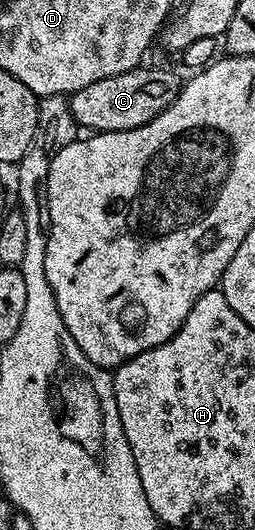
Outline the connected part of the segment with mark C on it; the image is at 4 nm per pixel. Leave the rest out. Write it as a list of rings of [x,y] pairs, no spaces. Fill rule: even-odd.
[[[142,65],[131,69],[127,73],[119,73],[115,77],[103,77],[103,81],[94,81],[92,85],[87,85],[84,89],[72,92],[68,96],[69,108],[75,117],[78,128],[89,133],[139,129],[145,123],[151,122],[159,113],[163,113],[163,109],[170,107],[177,94],[181,92],[182,86],[183,79],[180,79],[175,72],[168,71],[165,67]]]

